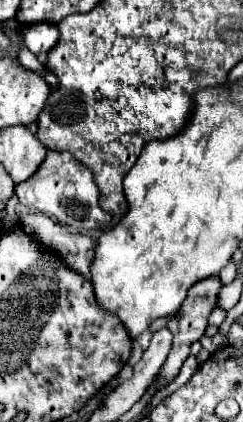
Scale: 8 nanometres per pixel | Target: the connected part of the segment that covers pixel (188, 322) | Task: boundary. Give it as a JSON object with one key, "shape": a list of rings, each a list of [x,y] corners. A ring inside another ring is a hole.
{"shape":[[[206,278],[206,280],[200,280],[198,284],[194,284],[194,286],[190,288],[188,298],[184,300],[184,304],[182,304],[178,316],[174,316],[174,318],[166,324],[166,328],[174,334],[174,342],[172,342],[172,350],[170,350],[170,354],[168,354],[168,358],[166,358],[166,364],[162,364],[162,368],[160,368],[158,376],[156,376],[156,380],[162,382],[162,386],[158,386],[156,392],[162,390],[164,386],[168,386],[168,384],[178,376],[180,366],[184,364],[184,360],[186,360],[188,354],[190,354],[190,344],[192,344],[194,340],[200,340],[200,336],[204,334],[208,316],[210,316],[210,312],[216,308],[216,296],[218,296],[220,286],[222,286],[222,282],[220,282],[218,278]]]}

